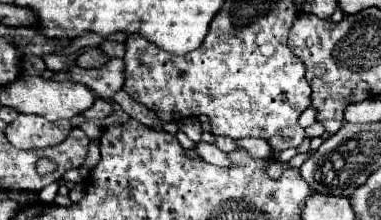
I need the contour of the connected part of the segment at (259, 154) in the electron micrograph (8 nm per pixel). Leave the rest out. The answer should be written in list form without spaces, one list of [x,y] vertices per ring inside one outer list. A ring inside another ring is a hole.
[[[240,139],[236,143],[242,149],[246,149],[254,159],[268,159],[270,157],[270,145],[264,139]]]

